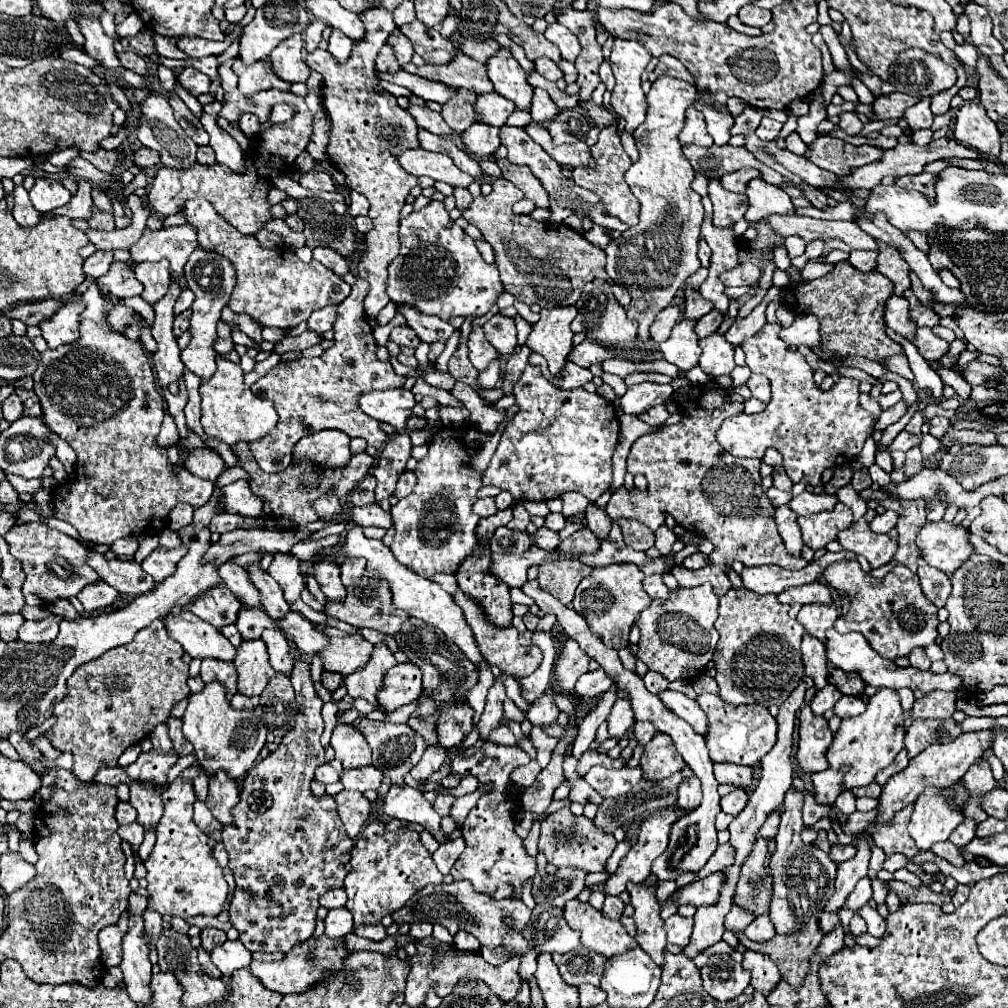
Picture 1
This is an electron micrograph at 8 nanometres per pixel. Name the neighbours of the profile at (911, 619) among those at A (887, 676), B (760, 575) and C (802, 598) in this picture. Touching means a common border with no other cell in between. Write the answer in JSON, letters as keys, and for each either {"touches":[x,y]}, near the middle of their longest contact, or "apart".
{"A":{"touches":[867,642]},"B":{"touches":[835,563]},"C":{"touches":[828,585]}}

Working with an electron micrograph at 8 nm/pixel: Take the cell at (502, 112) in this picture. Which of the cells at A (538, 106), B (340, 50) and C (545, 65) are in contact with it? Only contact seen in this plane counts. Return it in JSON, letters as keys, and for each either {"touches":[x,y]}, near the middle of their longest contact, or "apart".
{"A":"apart","B":"apart","C":"apart"}

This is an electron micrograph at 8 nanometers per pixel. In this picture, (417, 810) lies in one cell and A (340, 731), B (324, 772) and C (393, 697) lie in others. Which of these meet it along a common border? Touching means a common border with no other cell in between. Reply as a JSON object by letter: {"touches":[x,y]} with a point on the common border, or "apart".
{"A":"apart","B":"apart","C":"apart"}

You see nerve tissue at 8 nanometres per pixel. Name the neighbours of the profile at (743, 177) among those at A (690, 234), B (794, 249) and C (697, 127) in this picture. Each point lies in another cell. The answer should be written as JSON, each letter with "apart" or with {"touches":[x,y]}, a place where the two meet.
{"A":"apart","B":"apart","C":"apart"}

